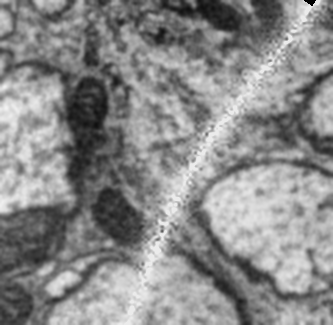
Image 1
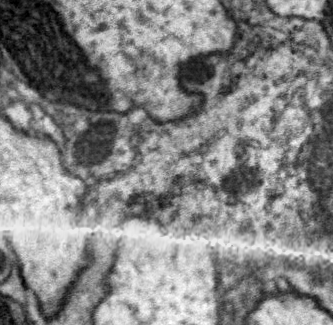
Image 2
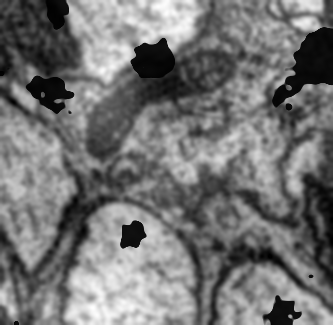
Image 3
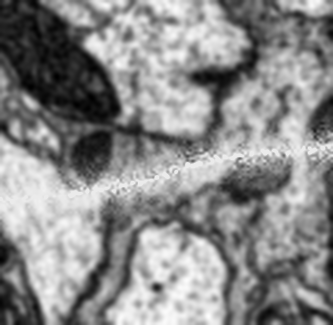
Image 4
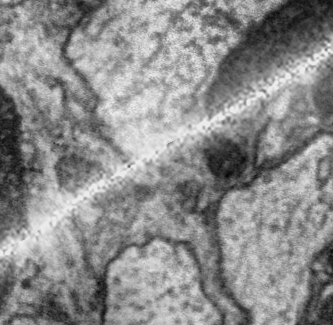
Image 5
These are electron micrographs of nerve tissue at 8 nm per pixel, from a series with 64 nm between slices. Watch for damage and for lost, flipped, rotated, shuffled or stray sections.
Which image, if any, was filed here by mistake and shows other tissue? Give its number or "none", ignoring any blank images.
none

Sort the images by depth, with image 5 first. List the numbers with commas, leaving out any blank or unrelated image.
5, 4, 2, 1, 3

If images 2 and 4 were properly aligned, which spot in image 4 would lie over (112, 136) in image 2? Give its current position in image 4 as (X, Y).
(110, 140)

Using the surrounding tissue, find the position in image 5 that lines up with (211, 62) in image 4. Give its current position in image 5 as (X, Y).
(117, 56)

